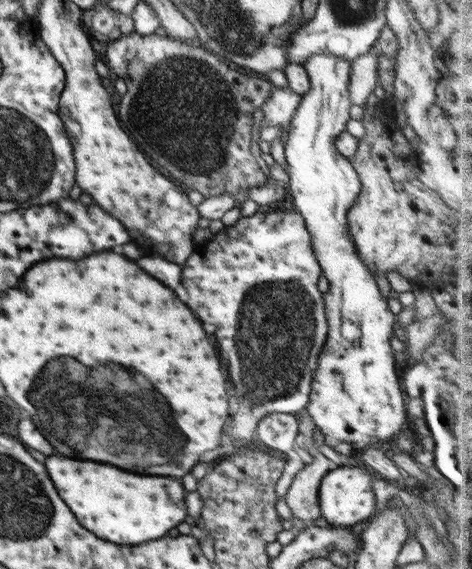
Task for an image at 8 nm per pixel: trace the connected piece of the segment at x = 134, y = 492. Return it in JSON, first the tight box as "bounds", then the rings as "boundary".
{"bounds":[45,457,188,546],"boundary":[[[47,457],[45,467],[59,497],[69,505],[81,526],[105,541],[122,546],[159,539],[168,536],[188,515],[185,489],[171,477],[135,475],[111,465],[67,457]]]}

